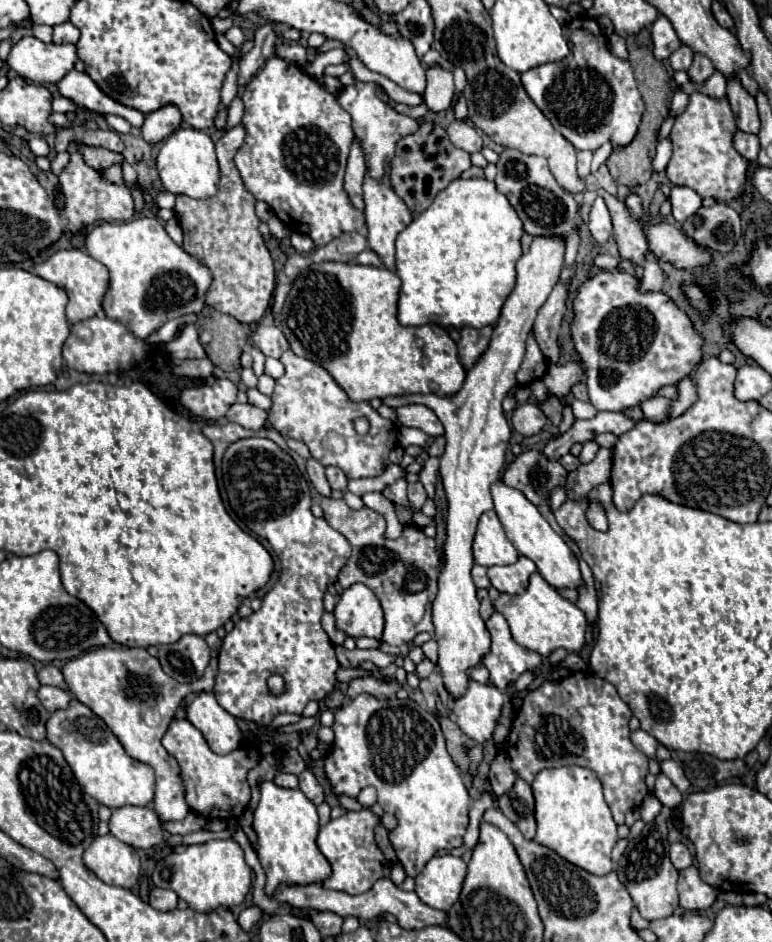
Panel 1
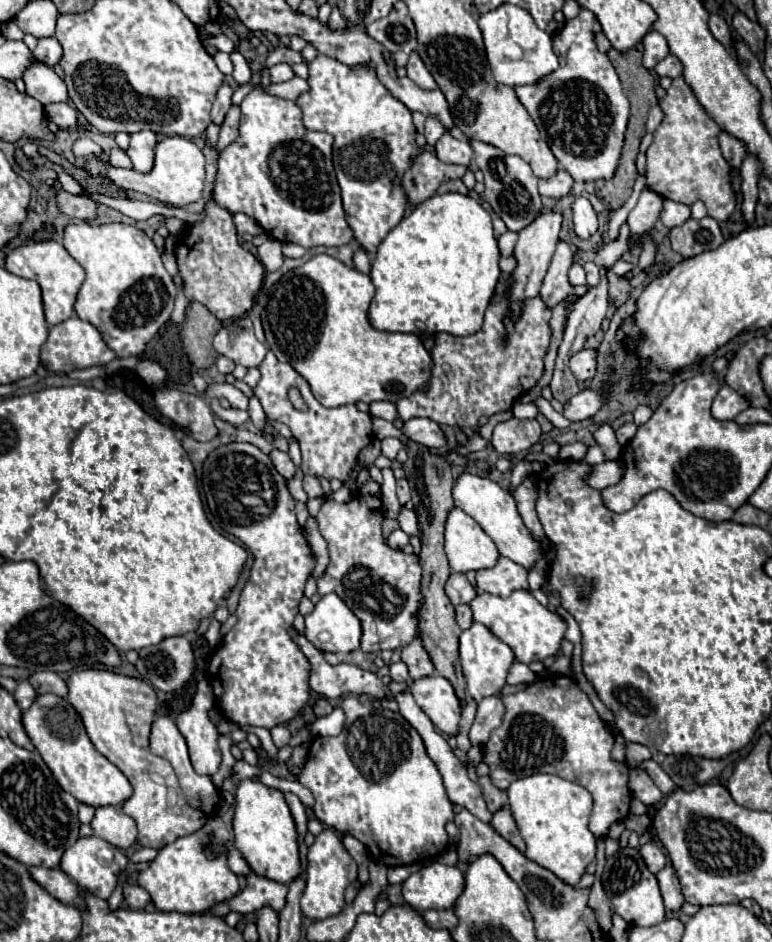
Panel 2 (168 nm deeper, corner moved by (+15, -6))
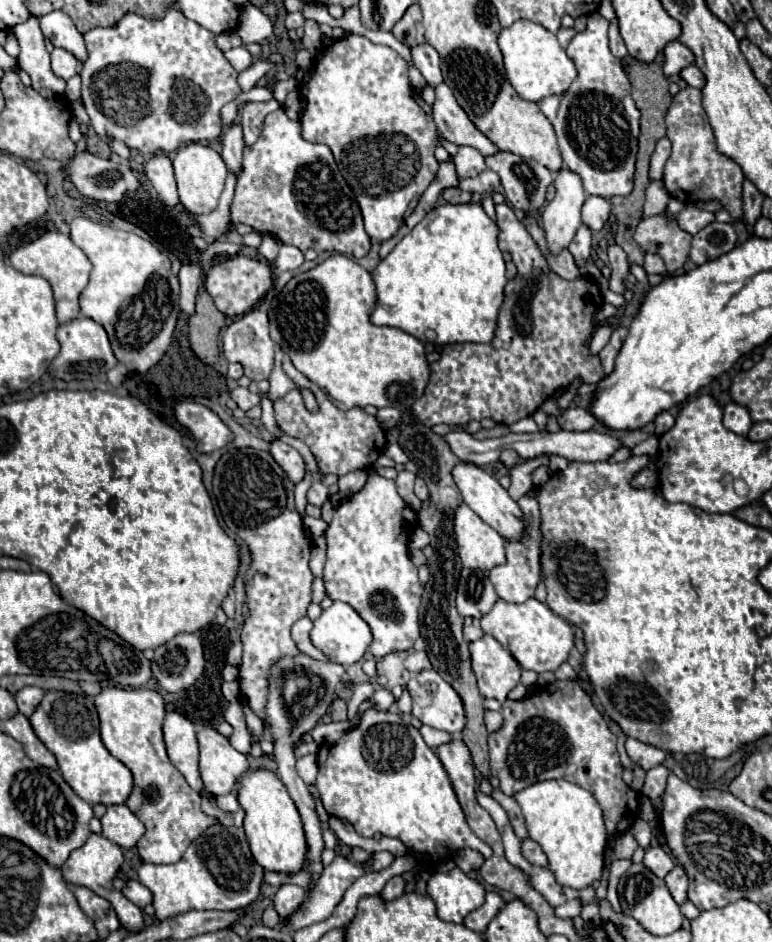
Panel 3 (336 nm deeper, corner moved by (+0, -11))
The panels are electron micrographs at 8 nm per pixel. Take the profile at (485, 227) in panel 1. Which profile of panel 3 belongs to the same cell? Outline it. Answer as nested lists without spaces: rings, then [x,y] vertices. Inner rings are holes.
[[[466,203],[466,205],[440,205],[436,209],[432,209],[424,221],[420,221],[408,235],[402,237],[402,241],[388,253],[388,257],[384,257],[378,267],[374,269],[374,285],[376,285],[376,307],[370,313],[370,321],[374,325],[388,325],[388,327],[396,327],[402,329],[410,335],[414,335],[420,341],[424,339],[424,331],[432,329],[436,331],[436,343],[438,345],[448,345],[448,343],[490,343],[496,331],[496,317],[498,317],[498,309],[502,305],[504,299],[504,285],[506,285],[506,269],[504,269],[504,259],[502,259],[502,251],[498,249],[498,225],[484,213],[480,203]]]

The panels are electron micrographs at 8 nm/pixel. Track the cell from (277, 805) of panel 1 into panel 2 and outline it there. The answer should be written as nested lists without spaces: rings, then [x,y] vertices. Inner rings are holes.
[[[243,780],[235,792],[233,832],[235,846],[257,876],[289,884],[297,874],[301,874],[299,834],[283,792],[267,788],[255,780]]]

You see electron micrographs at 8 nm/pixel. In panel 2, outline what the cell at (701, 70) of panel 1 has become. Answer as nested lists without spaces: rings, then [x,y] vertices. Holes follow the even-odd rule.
[[[683,76],[673,80],[667,96],[659,100],[659,106],[663,108],[665,118],[655,130],[653,144],[647,150],[647,186],[663,198],[683,202],[687,206],[701,200],[711,218],[719,222],[727,220],[735,210],[735,192],[731,188],[733,168],[725,162],[719,148],[721,128],[701,102],[697,102],[697,96]]]

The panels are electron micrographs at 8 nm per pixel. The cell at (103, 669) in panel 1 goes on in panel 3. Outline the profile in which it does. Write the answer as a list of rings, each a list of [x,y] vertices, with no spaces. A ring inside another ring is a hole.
[[[106,687],[94,697],[100,717],[100,733],[106,749],[120,759],[134,775],[134,789],[126,801],[128,809],[144,823],[146,833],[138,841],[138,853],[146,863],[176,863],[186,847],[210,825],[218,823],[200,809],[200,793],[188,787],[180,771],[170,763],[164,739],[164,701],[158,691],[150,689],[120,689]],[[174,767],[174,783],[172,783]]]

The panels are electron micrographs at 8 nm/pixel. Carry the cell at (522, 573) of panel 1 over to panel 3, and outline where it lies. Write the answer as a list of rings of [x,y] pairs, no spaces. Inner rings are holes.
[[[524,495],[518,501],[518,507],[522,511],[524,519],[524,539],[520,541],[506,541],[506,563],[500,567],[494,567],[490,571],[490,581],[498,593],[500,599],[508,603],[524,603],[526,599],[534,597],[534,589],[540,583],[540,515],[538,515],[538,503],[534,497]]]

